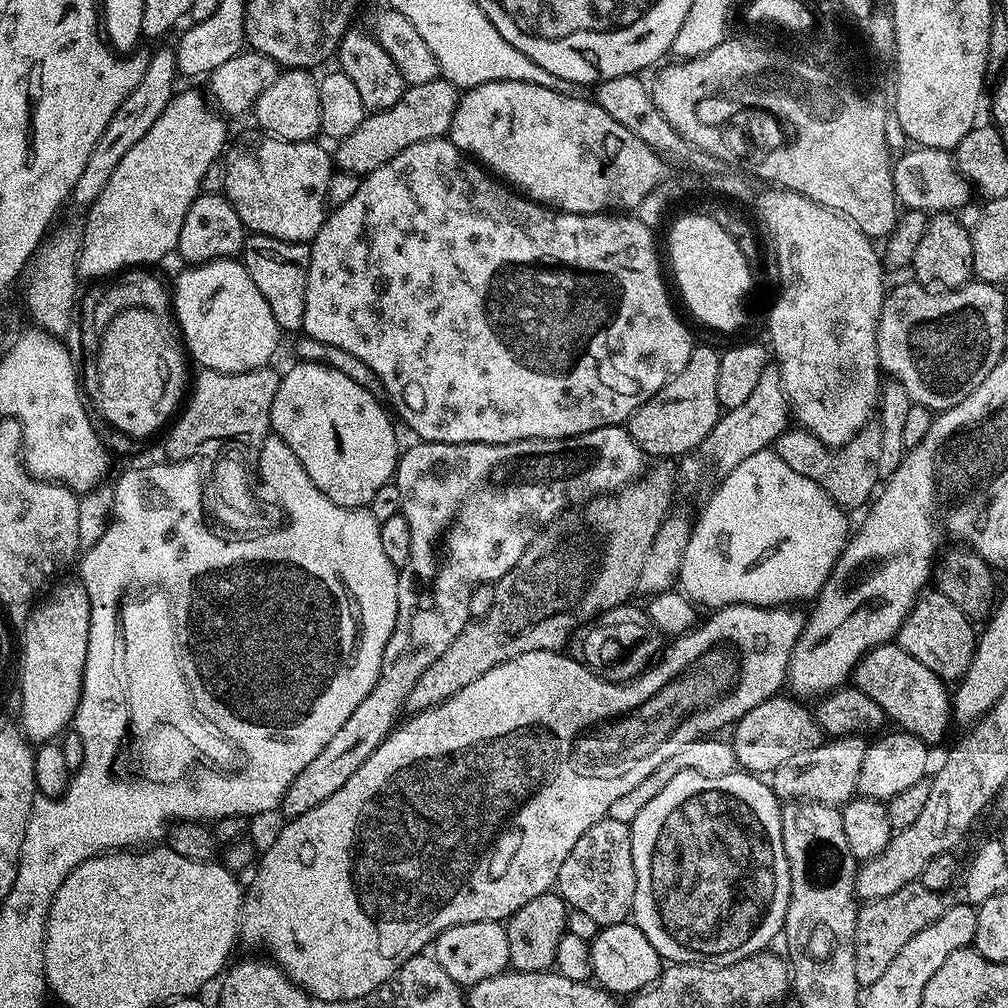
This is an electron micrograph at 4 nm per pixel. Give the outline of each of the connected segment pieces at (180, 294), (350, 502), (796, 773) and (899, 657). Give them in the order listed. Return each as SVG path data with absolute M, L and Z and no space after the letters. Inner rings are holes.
M229 258L194 264L185 269L176 276L176 289L171 289L170 304L173 309L176 307L176 320L184 335L182 344L187 355L192 355L201 369L209 368L215 372L249 372L269 367L282 333L278 322L274 322L274 314L270 314L270 305L266 303L266 298L262 298L258 286L254 286L254 278L250 278L243 263L239 259Z
M296 362L293 365L288 373L285 371L281 375L278 394L274 394L271 431L280 436L290 450L294 450L294 458L298 458L298 462L302 462L302 470L310 474L310 482L314 482L330 502L343 508L364 508L374 494L378 494L378 490L382 490L382 486L389 484L396 475L397 425L389 409L385 405L384 409L373 393L346 378L346 374L325 364Z
M841 736L829 739L814 750L794 754L770 773L770 787L781 802L813 800L815 804L843 806L857 795L858 774L862 771L862 760L866 758L869 745L859 736Z
M895 642L878 646L860 659L854 673L854 686L862 690L862 694L874 698L874 702L882 706L885 717L896 723L893 725L914 734L929 746L935 746L947 734L948 727L953 727L949 685L934 674L930 666L922 666L918 658L906 654Z

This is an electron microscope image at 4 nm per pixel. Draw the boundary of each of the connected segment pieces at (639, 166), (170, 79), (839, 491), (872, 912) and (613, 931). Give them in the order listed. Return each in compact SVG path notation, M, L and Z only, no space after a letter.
M486 82L482 86L474 86L467 89L456 104L456 113L451 126L448 127L447 139L451 140L455 148L459 148L461 152L479 162L491 175L499 178L505 185L511 186L515 191L527 196L529 200L535 200L545 206L551 206L562 212L583 212L585 214L604 214L609 210L639 209L646 194L661 187L660 163L662 163L662 157L660 153L654 151L650 146L646 146L646 142L642 142L642 138L630 134L630 130L626 130L626 126L614 122L614 118L610 118L610 114L606 114L606 110L602 110L602 106L598 106L595 99L583 100L582 97L576 95L555 92L546 86L534 86L534 82Z
M171 47L160 48L148 56L146 74L142 74L142 82L138 82L138 86L130 90L126 102L122 102L122 106L114 110L114 118L110 118L110 122L106 122L106 130L102 130L102 138L94 142L94 150L90 150L90 158L86 158L82 175L72 187L71 203L91 206L98 194L102 194L102 186L106 186L106 182L110 182L110 174L114 174L114 166L122 162L122 157L133 148L134 142L139 142L146 135L146 130L154 126L154 121L160 117L162 110L166 110L177 91L176 80L178 81L176 53Z
M869 422L850 443L835 450L827 448L821 440L814 438L814 434L805 432L799 426L792 426L776 439L774 451L778 458L782 458L782 462L786 462L786 466L790 466L790 470L810 478L833 505L845 510L863 509L873 499L882 480L878 470L882 434L880 425L876 422Z
M917 882L902 886L902 890L894 890L894 894L890 894L886 898L869 900L857 911L856 973L861 989L867 990L871 984L878 982L878 978L882 978L886 966L890 966L890 962L894 962L894 958L898 958L898 950L902 950L902 946L906 946L906 942L910 942L910 938L914 938L914 934L918 934L918 930L926 930L926 926L930 926L930 922L944 916L946 907L946 900L944 899L945 897L941 893L926 890L926 886Z
M634 922L603 925L591 941L591 946L595 983L617 997L628 998L649 988L662 971L662 957L654 946L650 946L650 938L646 938L646 934L642 934Z

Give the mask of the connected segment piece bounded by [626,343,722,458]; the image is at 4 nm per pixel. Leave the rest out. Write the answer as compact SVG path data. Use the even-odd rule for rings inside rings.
M697 343L690 354L690 362L667 384L636 409L626 421L632 440L648 458L672 458L695 453L700 443L720 421L722 409L718 402L718 362L720 352L708 344Z

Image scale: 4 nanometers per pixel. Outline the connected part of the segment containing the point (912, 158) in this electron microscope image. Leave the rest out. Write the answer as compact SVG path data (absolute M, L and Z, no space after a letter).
M916 146L909 150L912 151L895 159L892 168L897 201L905 209L922 209L929 214L953 213L969 202L971 183L956 171L955 157L947 149Z

